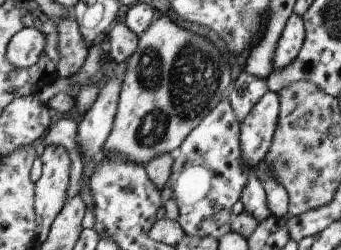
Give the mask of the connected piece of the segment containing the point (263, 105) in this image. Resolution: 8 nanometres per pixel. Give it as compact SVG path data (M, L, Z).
M266 90L239 123L239 150L242 164L250 171L265 158L276 129L279 101L277 92Z

